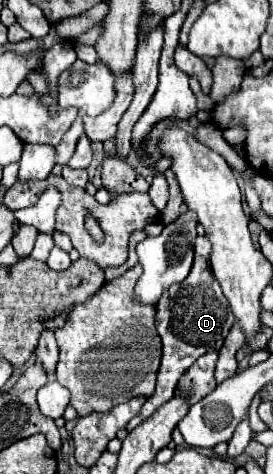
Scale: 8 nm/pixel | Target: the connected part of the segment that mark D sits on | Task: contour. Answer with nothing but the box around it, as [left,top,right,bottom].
[141,237,233,419]

